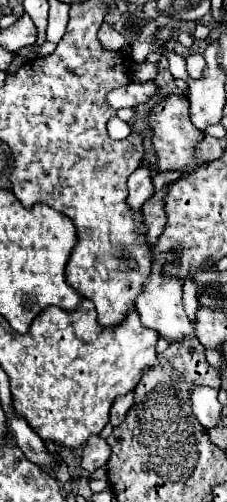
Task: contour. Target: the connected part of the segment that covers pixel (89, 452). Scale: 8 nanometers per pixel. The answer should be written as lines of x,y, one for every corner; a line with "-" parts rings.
91,435
83,447
83,459
81,459
81,467
89,471
89,475
93,475
95,469
99,469
101,465
107,463
111,455
111,449
107,445
105,439
101,439
99,435

